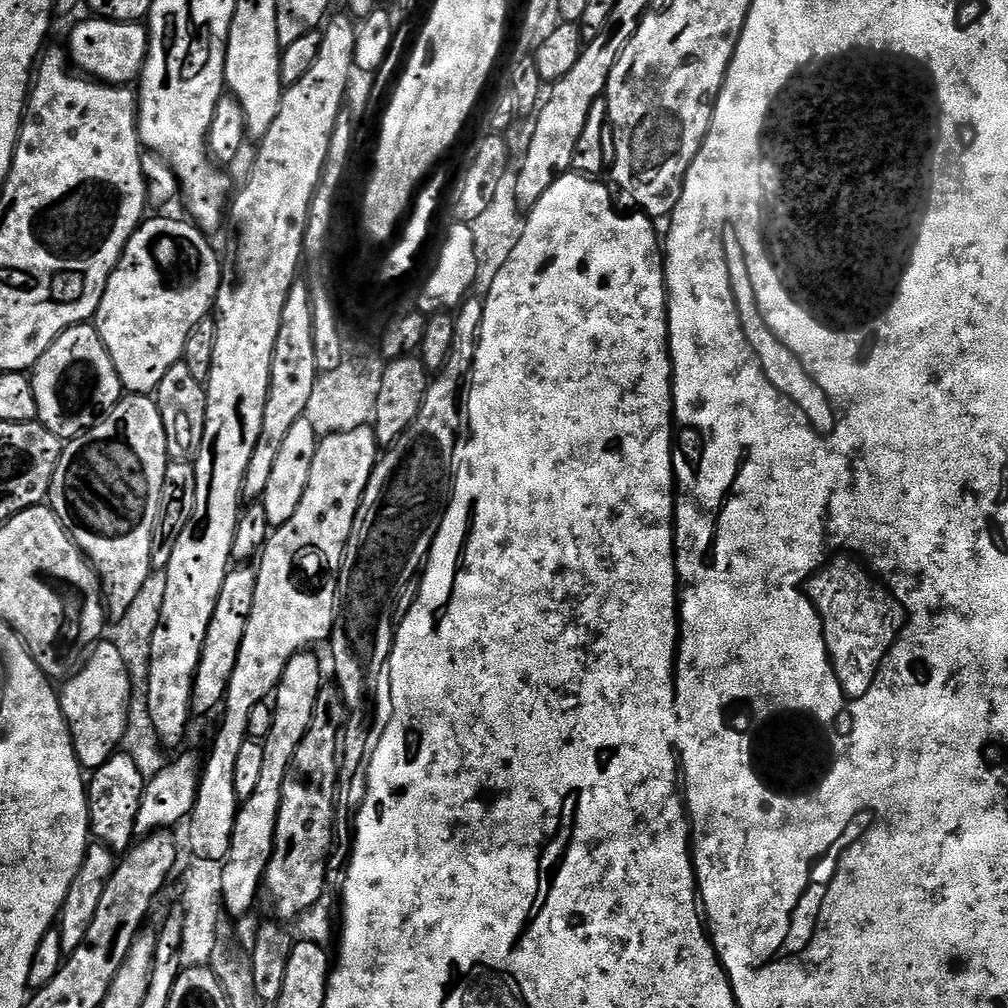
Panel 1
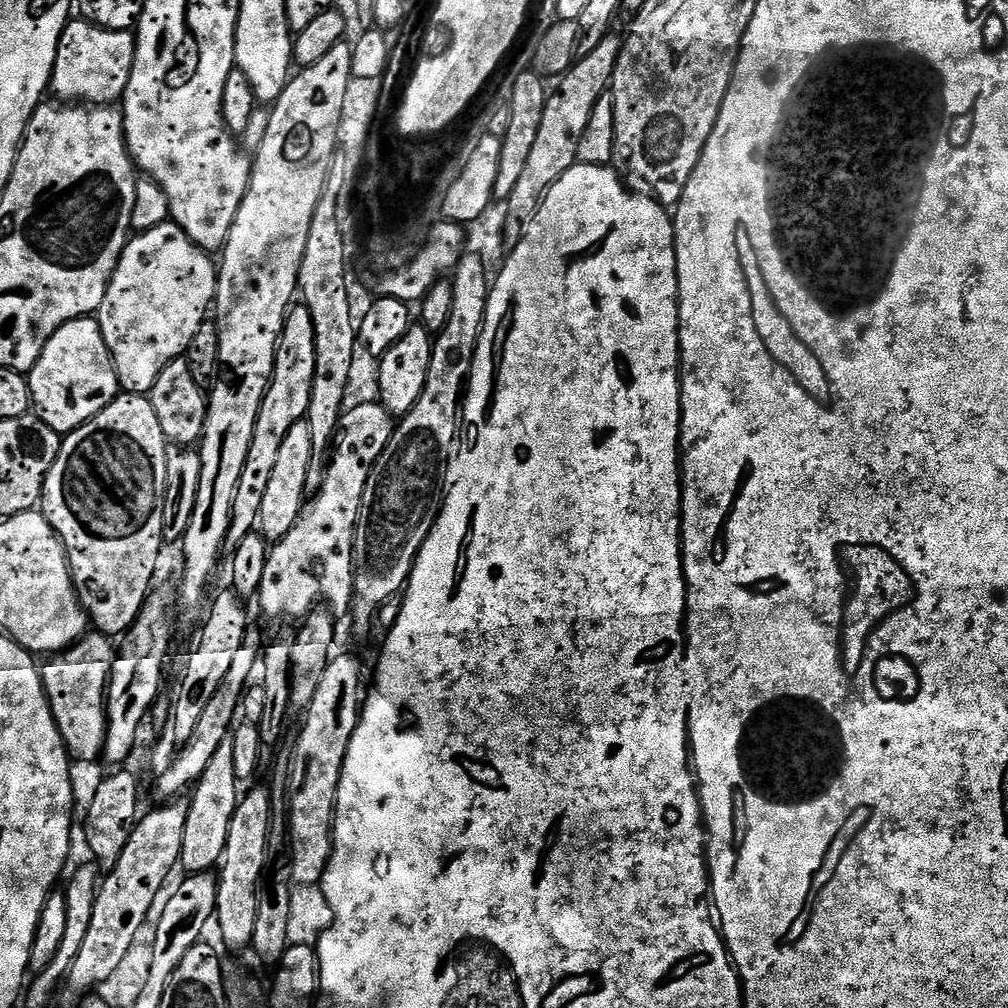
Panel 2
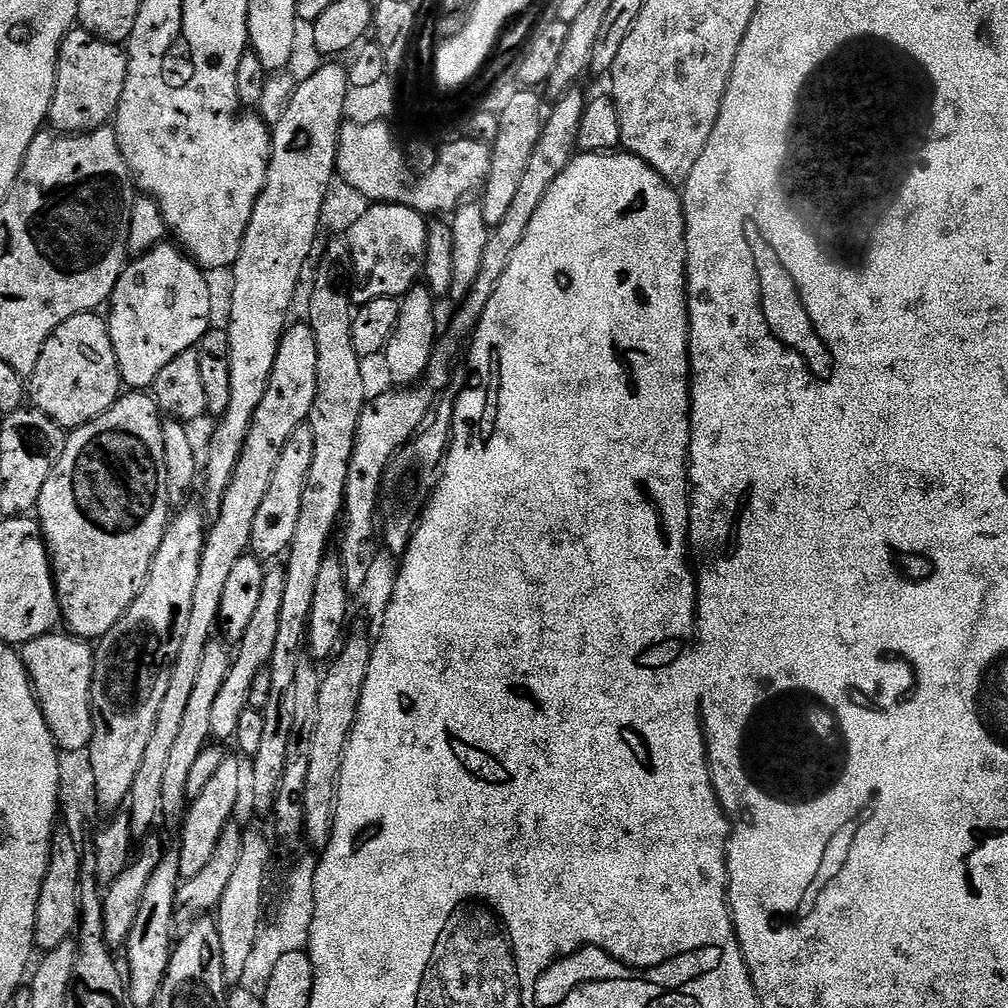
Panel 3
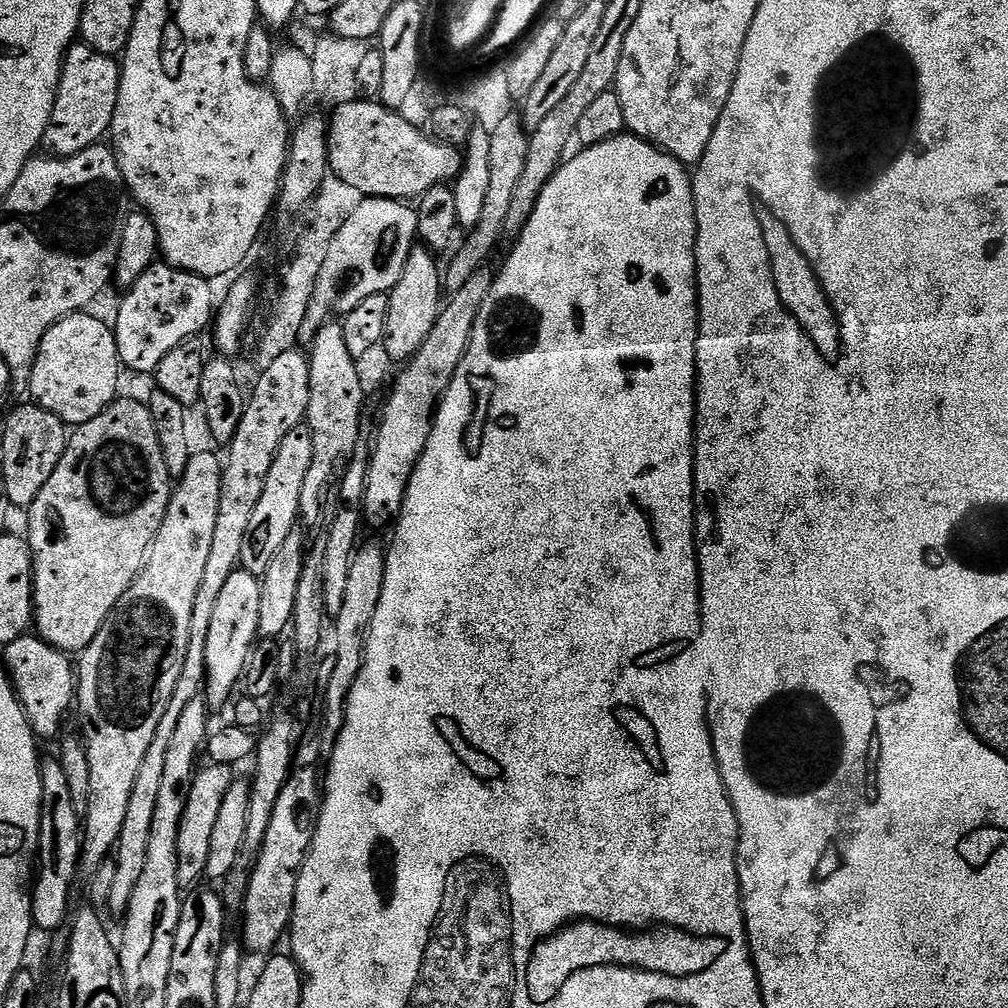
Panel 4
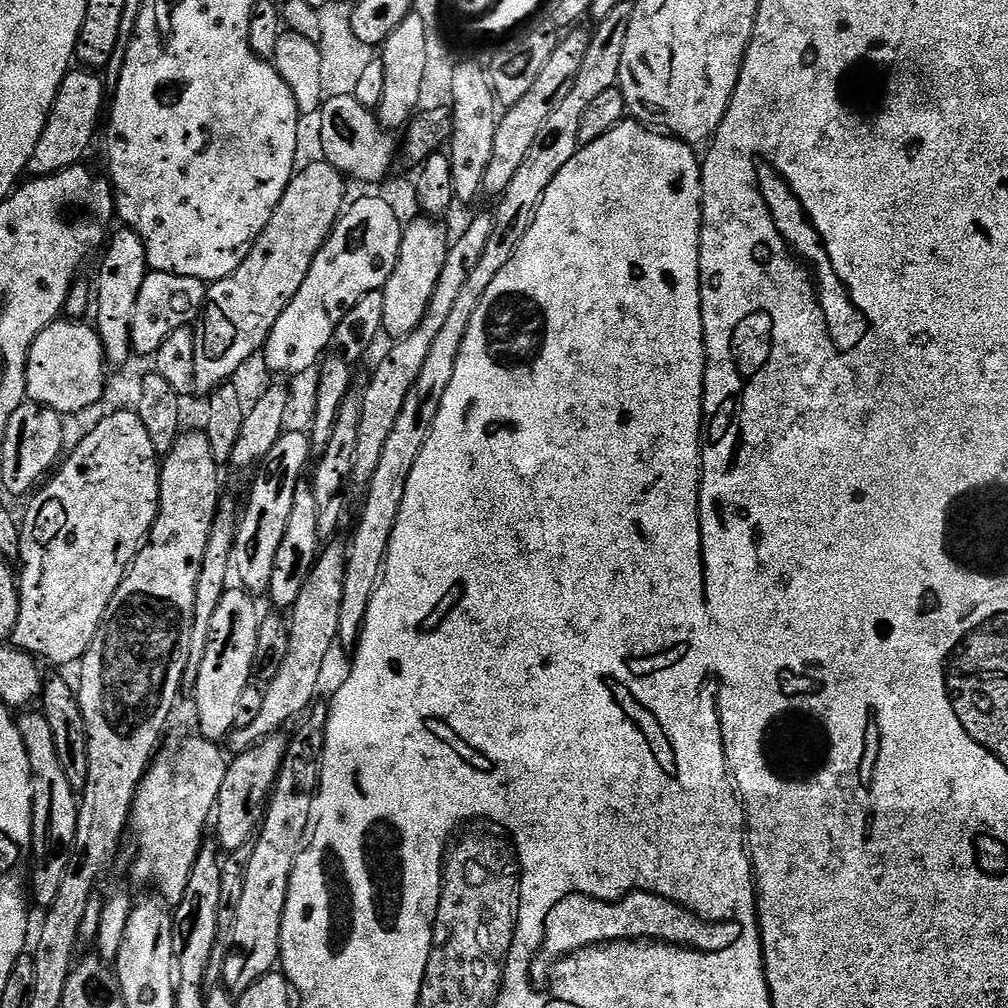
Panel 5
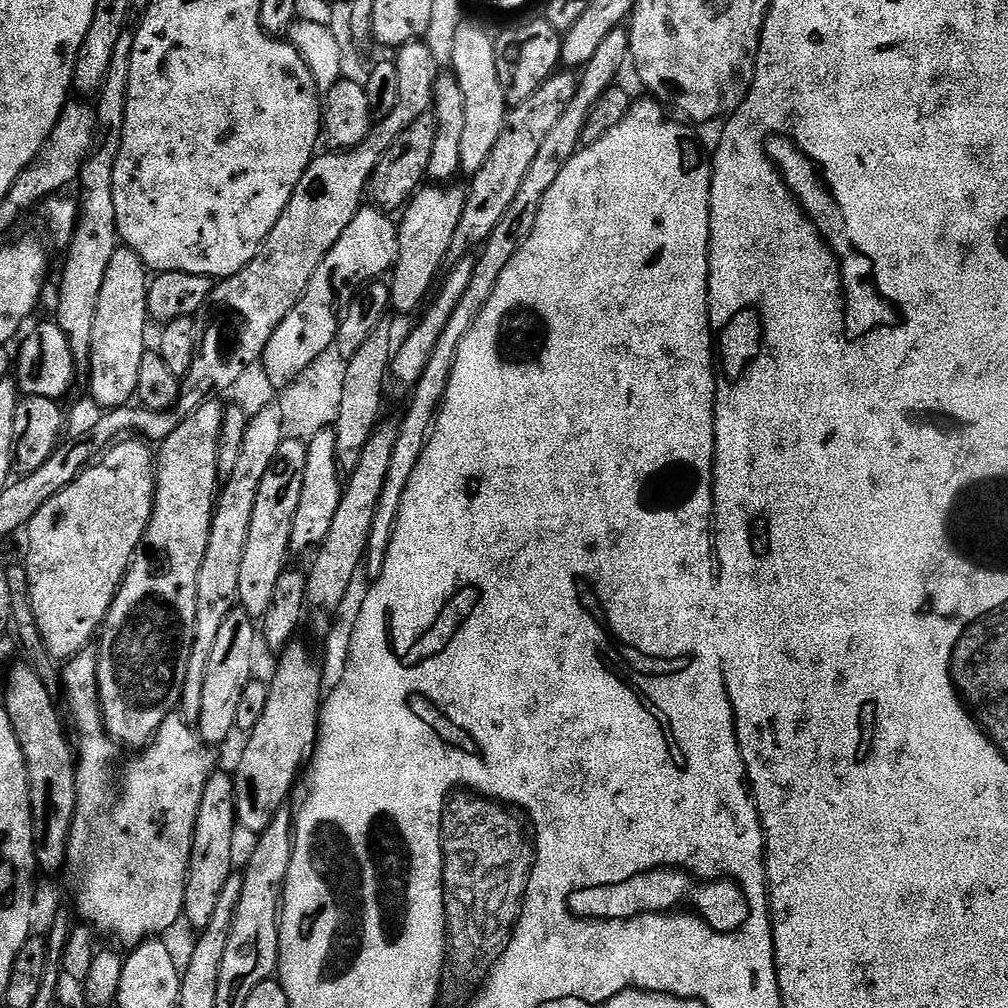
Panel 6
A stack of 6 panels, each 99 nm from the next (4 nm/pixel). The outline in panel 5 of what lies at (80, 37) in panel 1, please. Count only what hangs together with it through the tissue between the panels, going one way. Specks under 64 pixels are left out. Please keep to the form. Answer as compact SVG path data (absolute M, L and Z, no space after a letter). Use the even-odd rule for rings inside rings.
M80 66L66 74L56 95L56 105L46 122L46 130L42 130L42 138L38 138L38 146L34 146L34 154L28 163L27 171L32 172L33 177L58 174L67 168L77 167L83 161L80 159L87 154L96 136L100 115L106 112L104 88L106 80L99 71Z

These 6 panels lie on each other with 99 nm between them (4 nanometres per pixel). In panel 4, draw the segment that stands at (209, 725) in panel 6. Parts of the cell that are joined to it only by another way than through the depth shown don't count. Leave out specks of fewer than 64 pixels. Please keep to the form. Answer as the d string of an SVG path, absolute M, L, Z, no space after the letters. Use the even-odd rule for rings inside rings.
M241 568L230 574L229 581L222 586L221 595L214 606L213 617L210 618L206 644L207 678L204 697L211 709L222 707L229 700L238 682L241 683L245 677L251 652L259 637L257 628L262 588L259 577L250 575Z

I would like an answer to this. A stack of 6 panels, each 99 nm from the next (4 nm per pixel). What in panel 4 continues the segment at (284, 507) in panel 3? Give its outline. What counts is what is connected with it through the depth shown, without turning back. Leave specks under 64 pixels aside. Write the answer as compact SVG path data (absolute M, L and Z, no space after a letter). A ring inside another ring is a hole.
M306 426L290 430L290 434L286 434L282 441L282 446L278 446L278 454L274 454L274 466L270 466L270 475L266 477L266 490L262 490L258 510L254 510L254 518L250 518L246 539L242 542L240 568L250 575L262 578L266 574L266 569L278 550L282 550L282 542L286 542L286 538L290 538L297 527L300 520L302 482L306 482L310 462L314 462L314 438L310 430Z

